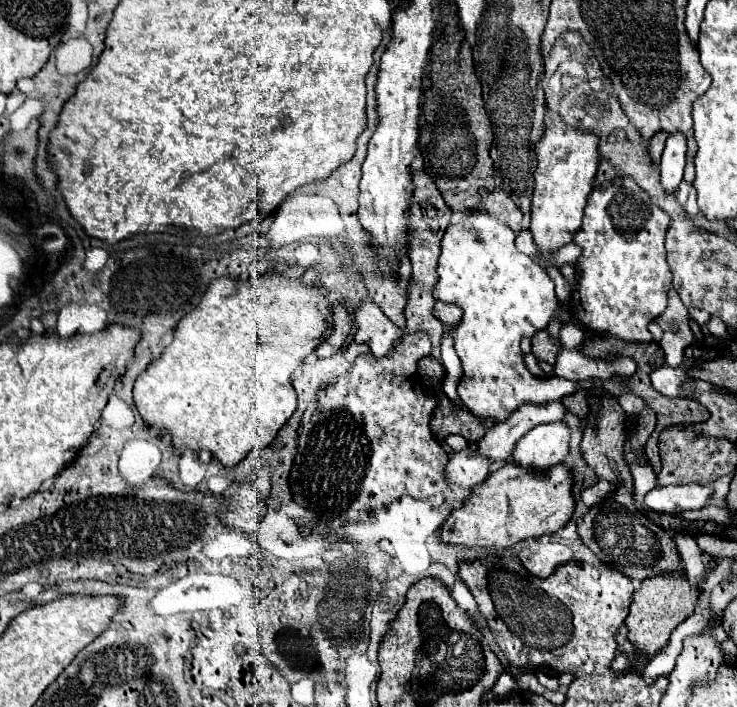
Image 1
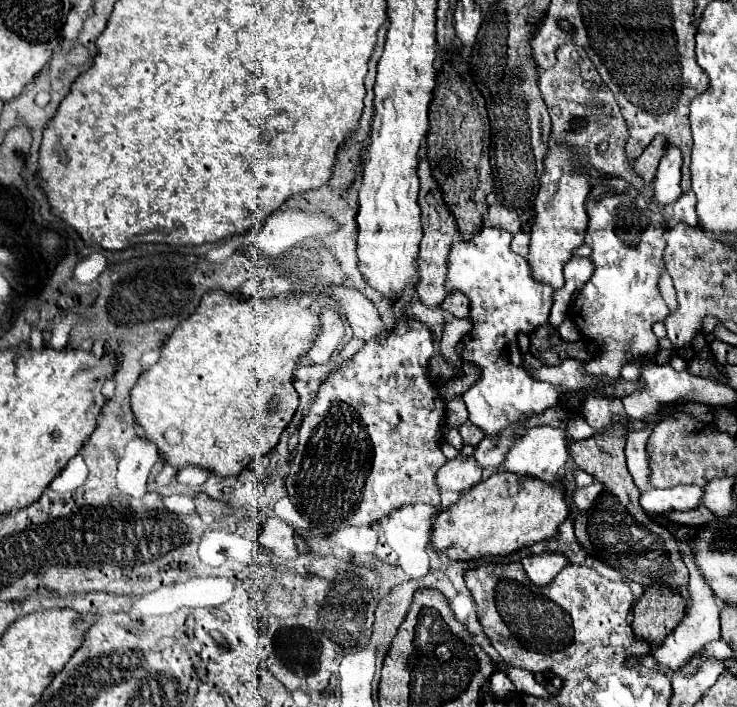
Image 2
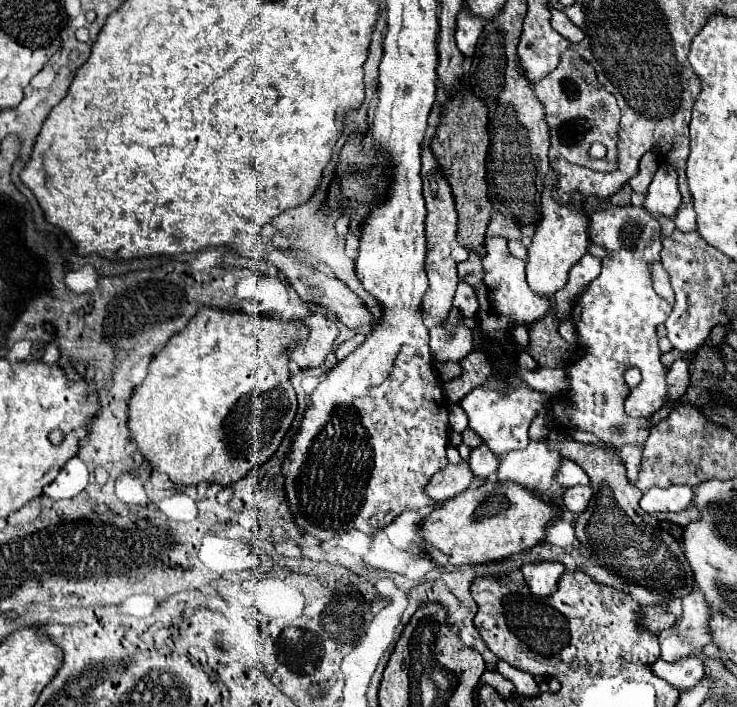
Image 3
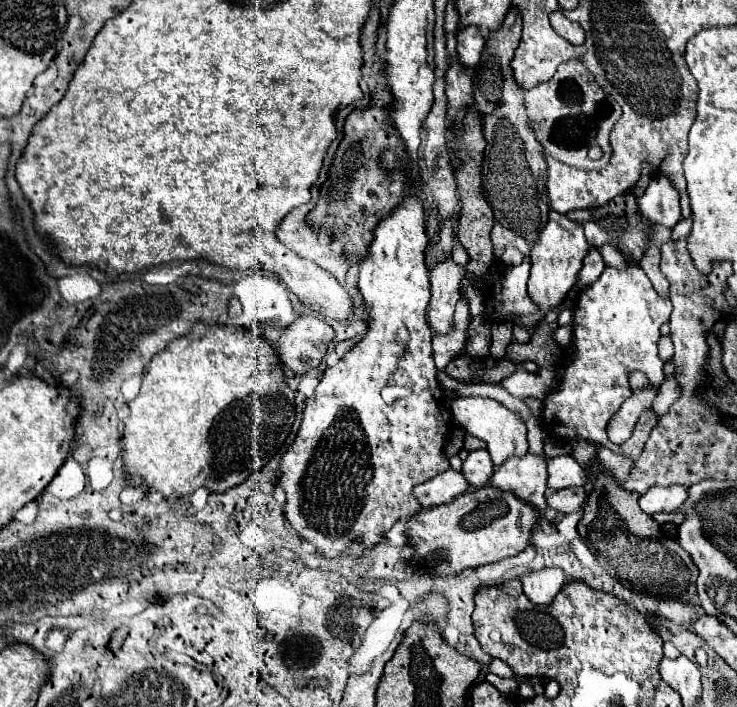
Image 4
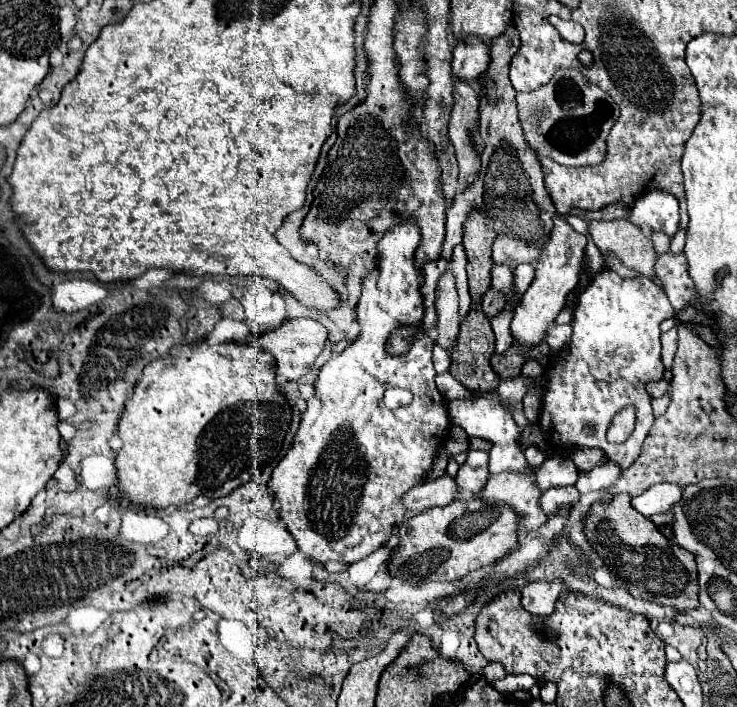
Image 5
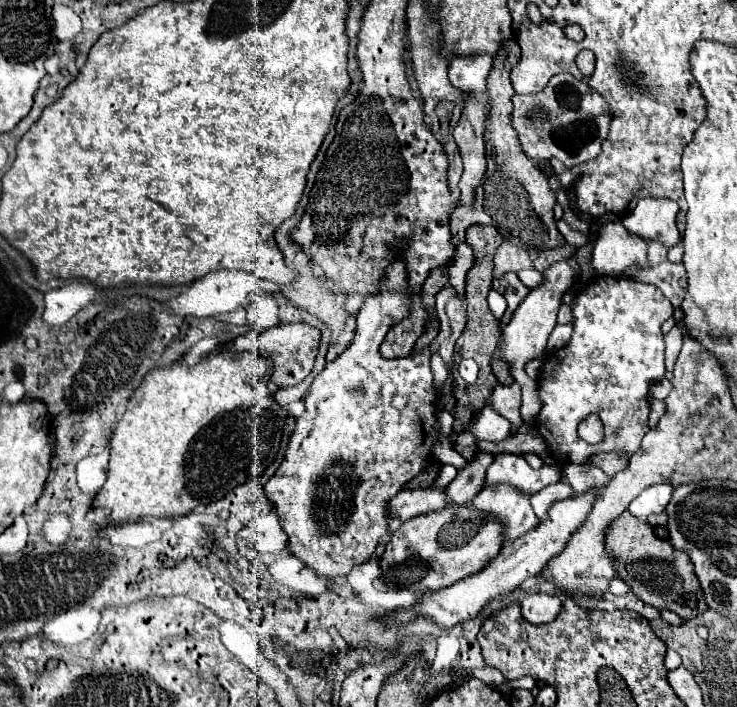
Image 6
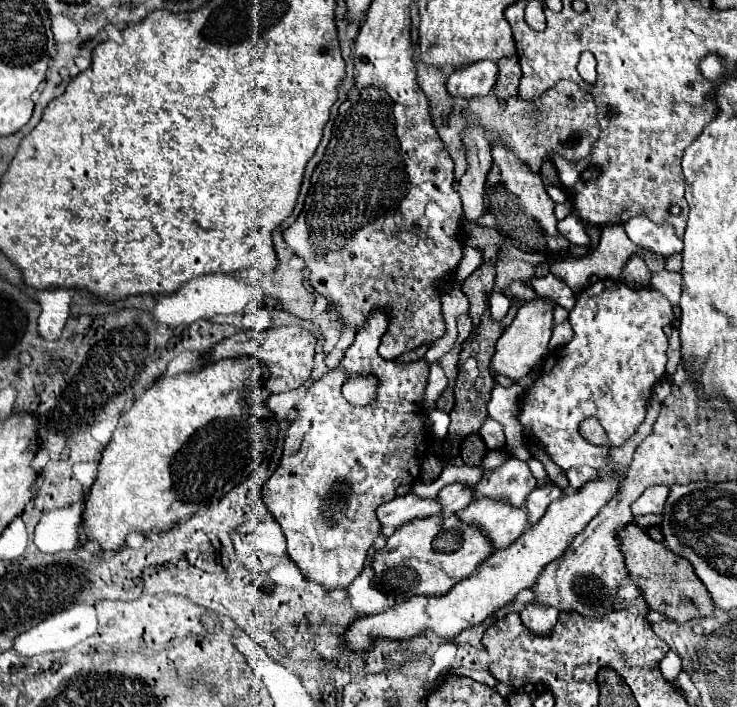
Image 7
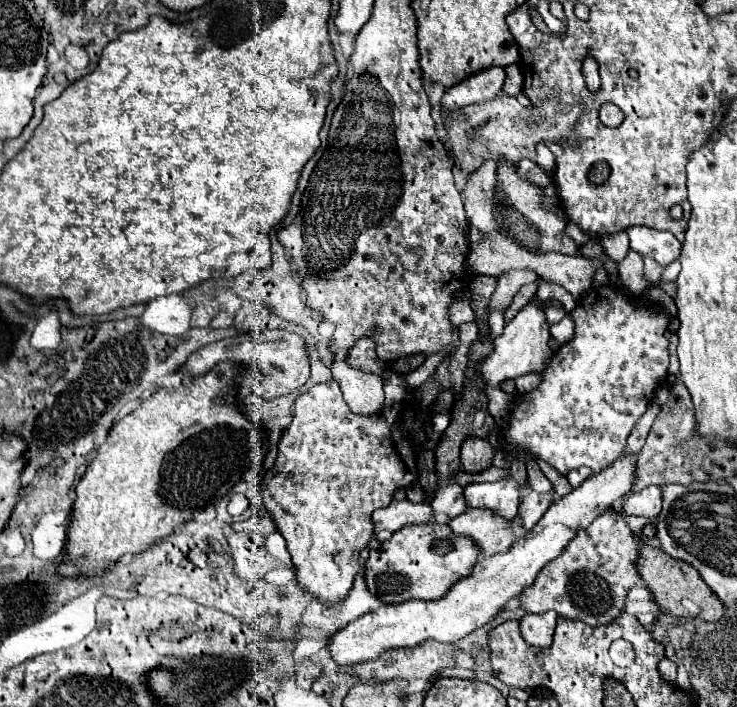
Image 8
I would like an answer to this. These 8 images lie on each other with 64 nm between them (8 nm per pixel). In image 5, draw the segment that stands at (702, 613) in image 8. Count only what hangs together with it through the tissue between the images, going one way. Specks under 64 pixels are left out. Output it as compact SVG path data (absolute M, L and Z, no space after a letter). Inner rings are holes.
M616 496L610 504L592 504L584 528L590 544L598 550L608 570L634 598L670 606L678 612L696 610L700 606L694 556L666 540L650 518L638 514L630 506L630 496Z

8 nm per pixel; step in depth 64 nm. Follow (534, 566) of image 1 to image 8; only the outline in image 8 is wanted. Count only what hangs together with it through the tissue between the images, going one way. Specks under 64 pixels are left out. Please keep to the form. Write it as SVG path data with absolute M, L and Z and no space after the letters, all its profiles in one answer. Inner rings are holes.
M544 612L544 614L526 614L520 620L520 632L526 644L532 648L548 648L552 644L554 628L556 628L556 612Z

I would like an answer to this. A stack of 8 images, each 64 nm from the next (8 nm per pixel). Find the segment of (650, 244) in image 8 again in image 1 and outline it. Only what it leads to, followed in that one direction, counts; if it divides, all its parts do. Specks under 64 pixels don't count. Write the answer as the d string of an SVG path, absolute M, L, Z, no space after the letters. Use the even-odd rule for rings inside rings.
M672 134L666 140L666 148L660 160L660 184L666 194L676 194L682 182L686 156L686 138L682 134Z

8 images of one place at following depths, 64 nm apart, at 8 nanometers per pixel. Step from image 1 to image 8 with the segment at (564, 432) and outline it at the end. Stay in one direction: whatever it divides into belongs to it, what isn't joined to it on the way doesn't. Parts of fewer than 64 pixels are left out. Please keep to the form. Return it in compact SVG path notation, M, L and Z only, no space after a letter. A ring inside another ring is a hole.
M466 510L464 514L452 518L448 526L450 526L450 530L452 530L456 536L472 538L482 556L494 556L494 554L500 554L500 552L510 550L510 546L514 544L514 526L516 526L516 524L522 526L522 524L520 524L520 518L514 518L514 522L510 524L510 522L502 520L500 516L494 516L494 514L488 512L488 510Z

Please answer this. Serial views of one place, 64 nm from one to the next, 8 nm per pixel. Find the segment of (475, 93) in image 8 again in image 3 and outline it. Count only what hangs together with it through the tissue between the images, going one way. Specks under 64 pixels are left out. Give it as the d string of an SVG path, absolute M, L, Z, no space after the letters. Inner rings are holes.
M462 8L458 14L458 24L456 24L456 44L466 58L474 58L474 48L478 44L480 32L482 32L482 20L468 14Z

